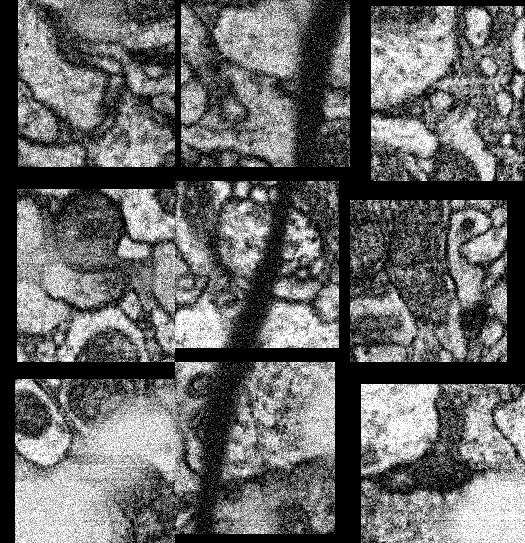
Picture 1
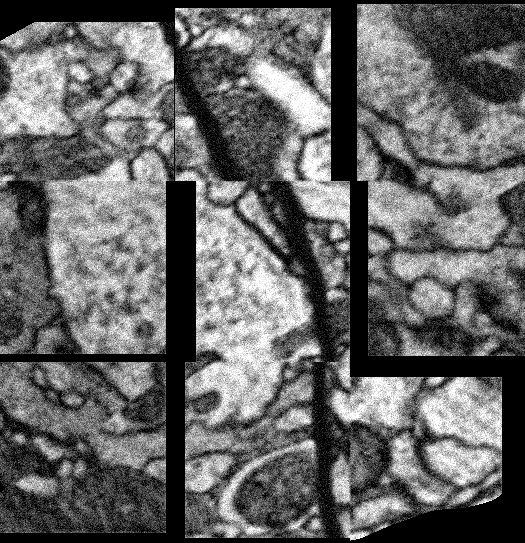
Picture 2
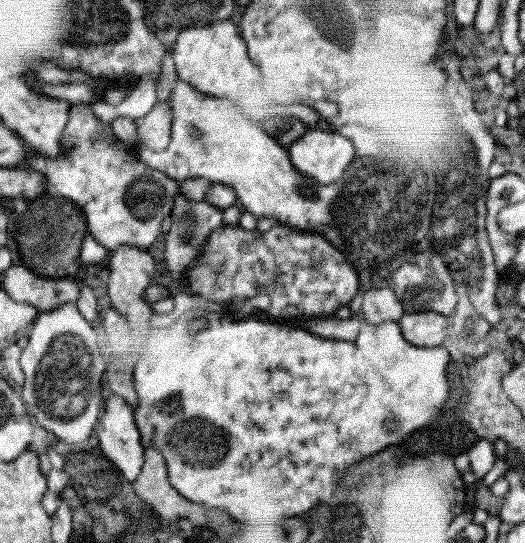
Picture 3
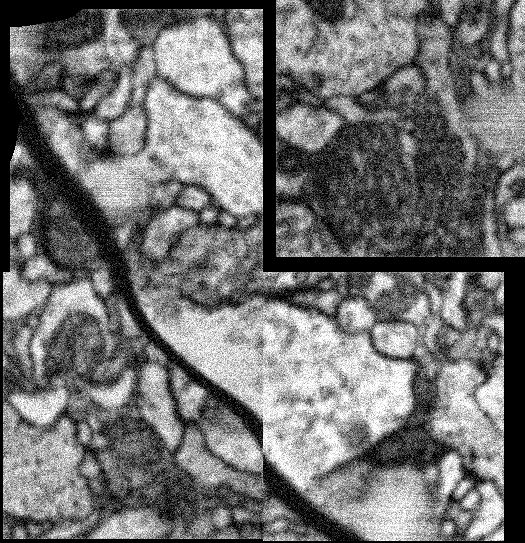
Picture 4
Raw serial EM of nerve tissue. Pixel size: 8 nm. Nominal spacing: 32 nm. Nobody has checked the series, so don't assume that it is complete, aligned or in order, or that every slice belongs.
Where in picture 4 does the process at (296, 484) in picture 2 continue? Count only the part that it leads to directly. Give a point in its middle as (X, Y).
(73, 349)

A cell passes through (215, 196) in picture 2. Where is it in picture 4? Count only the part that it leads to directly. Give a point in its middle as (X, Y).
(353, 315)

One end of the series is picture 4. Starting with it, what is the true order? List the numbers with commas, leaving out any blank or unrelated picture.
4, 3, 1, 2

